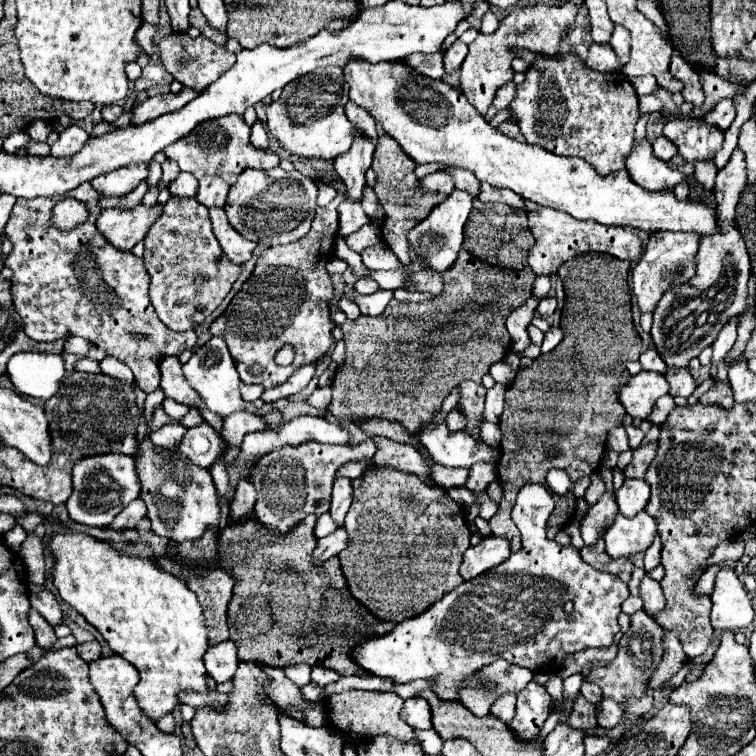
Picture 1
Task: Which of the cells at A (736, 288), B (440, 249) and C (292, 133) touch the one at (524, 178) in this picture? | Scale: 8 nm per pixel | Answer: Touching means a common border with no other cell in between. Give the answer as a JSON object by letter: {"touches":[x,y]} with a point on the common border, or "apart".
{"A":{"touches":[716,223]},"B":"apart","C":{"touches":[347,83]}}

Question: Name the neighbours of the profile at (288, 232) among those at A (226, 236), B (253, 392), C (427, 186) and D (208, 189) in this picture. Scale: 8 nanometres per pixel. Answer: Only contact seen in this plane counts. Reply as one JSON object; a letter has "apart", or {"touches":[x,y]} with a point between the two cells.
{"A":{"touches":[235,228]},"B":"apart","C":"apart","D":{"touches":[227,196]}}

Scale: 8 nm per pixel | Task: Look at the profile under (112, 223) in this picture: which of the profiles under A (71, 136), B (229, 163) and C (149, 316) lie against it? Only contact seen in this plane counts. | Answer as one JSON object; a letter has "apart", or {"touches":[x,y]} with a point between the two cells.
{"A":"apart","B":"apart","C":{"touches":[104,236]}}

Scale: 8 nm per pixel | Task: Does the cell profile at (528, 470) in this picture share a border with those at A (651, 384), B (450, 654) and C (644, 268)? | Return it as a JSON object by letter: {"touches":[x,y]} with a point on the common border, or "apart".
{"A":{"touches":[620,402]},"B":{"touches":[512,508]},"C":{"touches":[629,279]}}

